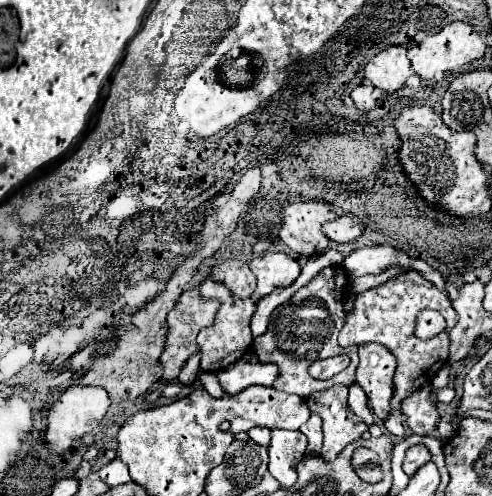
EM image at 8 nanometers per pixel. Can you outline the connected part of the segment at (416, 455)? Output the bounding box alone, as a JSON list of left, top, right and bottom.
[403,445,431,477]

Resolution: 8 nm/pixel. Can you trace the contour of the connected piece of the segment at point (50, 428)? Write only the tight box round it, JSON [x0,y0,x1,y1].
[45,387,109,455]

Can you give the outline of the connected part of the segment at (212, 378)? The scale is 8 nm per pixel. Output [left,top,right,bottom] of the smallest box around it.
[200,372,224,398]

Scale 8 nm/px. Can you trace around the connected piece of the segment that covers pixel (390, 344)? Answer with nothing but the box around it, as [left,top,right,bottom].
[339,271,457,439]

